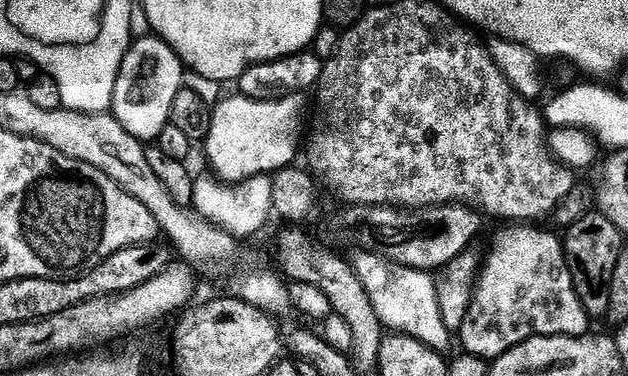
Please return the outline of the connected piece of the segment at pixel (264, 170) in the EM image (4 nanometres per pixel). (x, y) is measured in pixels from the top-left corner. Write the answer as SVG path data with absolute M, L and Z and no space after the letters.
M234 93L231 99L215 106L210 132L204 140L206 159L215 171L213 174L223 184L231 185L291 166L297 160L294 158L298 146L304 143L302 99L301 94L284 95L280 99L246 99L241 93Z

